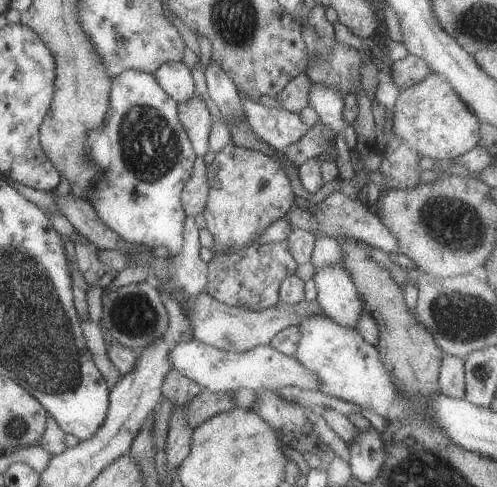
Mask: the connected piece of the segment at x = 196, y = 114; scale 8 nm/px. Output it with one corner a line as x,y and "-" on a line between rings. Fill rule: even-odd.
199,96
180,102
178,105
179,119
192,142
192,148
197,156
204,156
210,146
210,132
212,132
212,121
206,102

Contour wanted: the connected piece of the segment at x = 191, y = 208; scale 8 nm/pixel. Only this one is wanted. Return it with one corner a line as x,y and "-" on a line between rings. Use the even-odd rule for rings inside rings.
198,158
194,161
192,176
184,186
181,198
184,212
187,216
196,216
203,212
208,202
210,184
208,184
208,165

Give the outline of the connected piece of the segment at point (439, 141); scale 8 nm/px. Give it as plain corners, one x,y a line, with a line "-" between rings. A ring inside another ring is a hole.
430,73
418,84
401,89
393,107
392,121
392,132
400,136
412,152
443,162
453,163
453,159
472,150
481,139
480,120
440,74

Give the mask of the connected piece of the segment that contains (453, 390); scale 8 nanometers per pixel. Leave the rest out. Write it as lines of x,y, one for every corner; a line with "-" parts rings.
443,355
439,370
440,392
455,399
465,398
465,359

